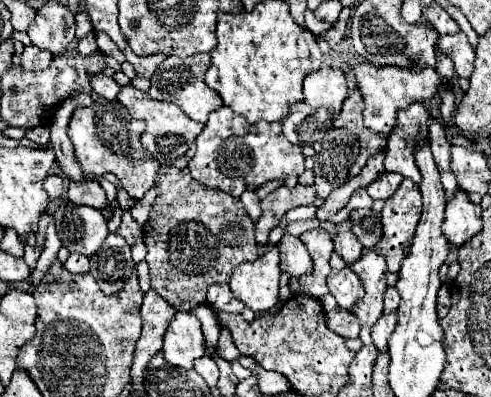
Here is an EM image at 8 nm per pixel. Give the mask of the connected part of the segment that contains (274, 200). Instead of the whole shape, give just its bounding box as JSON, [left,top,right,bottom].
[255,185,317,245]

